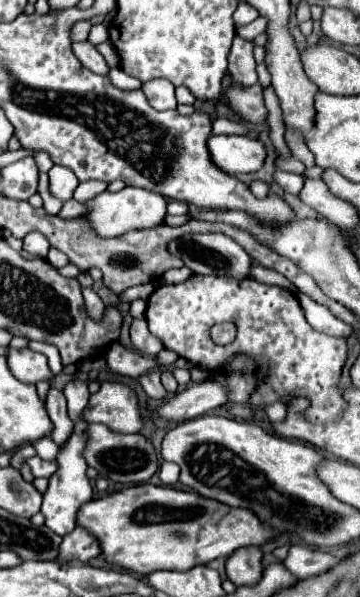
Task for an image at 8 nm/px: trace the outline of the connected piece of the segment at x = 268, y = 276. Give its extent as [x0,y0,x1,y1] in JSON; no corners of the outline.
[249,265,295,291]

